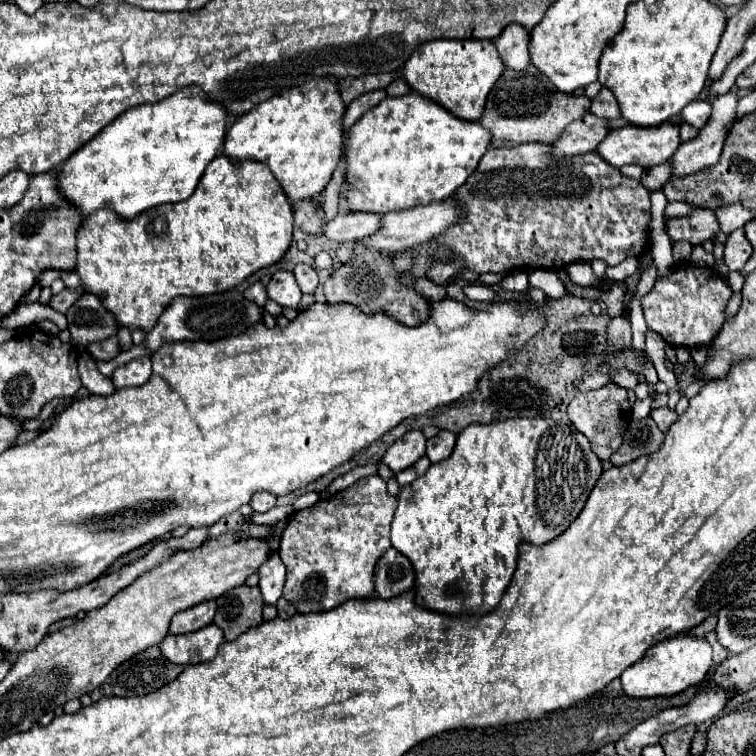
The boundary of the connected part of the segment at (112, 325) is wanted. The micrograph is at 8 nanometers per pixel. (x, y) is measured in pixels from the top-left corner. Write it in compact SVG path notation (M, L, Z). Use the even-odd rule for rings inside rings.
M94 294L82 296L68 312L68 330L72 334L72 344L78 348L90 342L106 340L118 332L116 318L104 308L102 300Z

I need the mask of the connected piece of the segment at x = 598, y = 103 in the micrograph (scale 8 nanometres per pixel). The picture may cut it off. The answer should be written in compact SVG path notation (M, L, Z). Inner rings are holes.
M602 88L598 92L598 96L592 100L590 112L596 114L596 116L602 116L602 118L618 118L620 116L618 102L616 102L616 98L612 96L612 92L608 88Z

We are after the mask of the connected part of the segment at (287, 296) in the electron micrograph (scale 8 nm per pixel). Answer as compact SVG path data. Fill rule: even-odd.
M276 270L272 274L266 290L268 290L268 298L280 306L290 306L290 308L300 306L302 292L294 280L294 274L288 270Z

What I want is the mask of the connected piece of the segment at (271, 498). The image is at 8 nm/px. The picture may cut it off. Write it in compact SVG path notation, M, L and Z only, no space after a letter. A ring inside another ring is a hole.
M260 492L252 498L250 506L256 510L256 512L268 512L272 506L276 504L276 496L270 494L270 492Z

